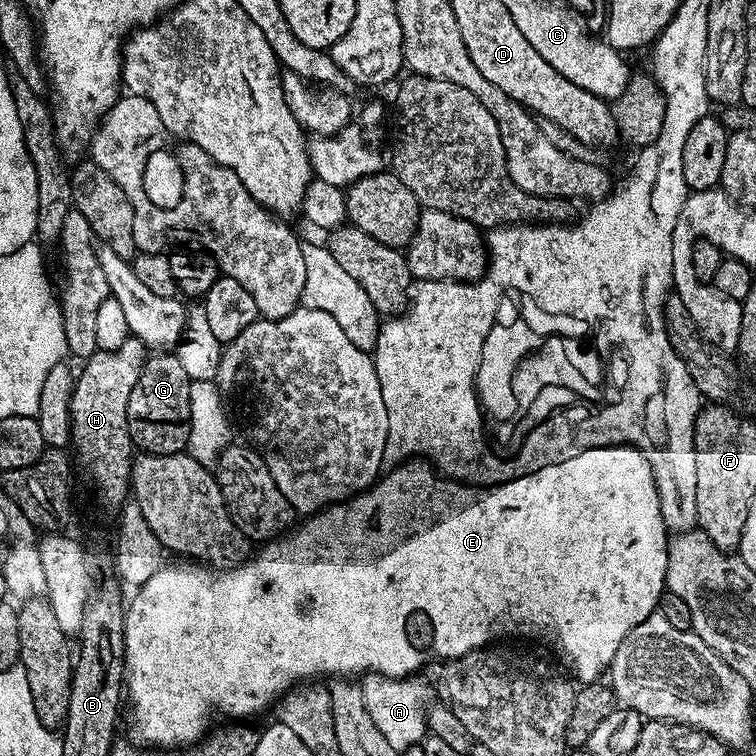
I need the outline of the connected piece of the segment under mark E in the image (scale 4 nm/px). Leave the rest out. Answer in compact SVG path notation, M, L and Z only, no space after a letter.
M627 446L591 448L585 452L580 452L574 458L566 458L566 462L542 466L537 472L527 472L524 476L519 476L513 480L507 480L504 484L494 484L491 486L477 486L474 484L466 484L459 480L445 478L443 475L438 474L437 469L428 462L400 462L393 468L396 469L394 469L393 472L385 471L371 488L365 488L364 491L358 492L354 496L349 496L346 500L341 500L339 504L333 504L315 514L309 515L307 519L305 519L308 521L306 521L297 532L289 531L279 538L269 539L267 543L265 543L268 545L266 545L256 557L253 555L245 562L237 563L235 566L224 566L219 570L213 570L208 566L196 566L200 568L183 568L180 564L172 564L169 568L168 565L161 566L145 584L139 585L139 587L133 591L136 593L130 596L124 610L124 675L126 677L126 700L127 703L128 700L132 703L132 720L136 723L137 734L141 736L139 739L143 741L145 745L153 746L152 744L157 744L160 748L176 748L179 744L184 744L183 746L195 745L197 742L203 740L206 733L209 731L210 725L208 725L208 723L212 720L211 712L214 711L215 708L224 716L232 716L228 718L248 718L244 716L256 716L259 712L266 711L268 707L269 711L288 689L295 688L297 684L307 681L309 678L324 678L320 676L328 676L327 678L352 678L357 675L355 672L403 678L419 673L421 671L420 667L424 664L424 656L420 653L419 646L412 641L411 634L408 633L408 623L411 622L412 616L418 615L419 612L428 612L428 624L432 627L432 648L441 656L441 661L447 662L455 660L457 656L465 656L465 654L472 652L475 648L491 645L493 642L499 641L496 640L499 636L545 636L546 639L553 640L553 642L564 651L565 658L572 663L572 668L576 671L577 677L575 676L575 679L577 681L596 682L603 677L600 676L603 672L605 675L605 673L611 669L614 654L618 654L618 646L622 646L622 638L626 638L626 634L630 629L634 626L638 626L642 622L646 622L657 611L660 598L666 591L664 579L666 578L666 570L668 569L668 541L670 539L670 533L668 529L664 527L662 506L658 498L654 474L650 470L650 462L646 462L644 453L639 452L637 448L630 448Z

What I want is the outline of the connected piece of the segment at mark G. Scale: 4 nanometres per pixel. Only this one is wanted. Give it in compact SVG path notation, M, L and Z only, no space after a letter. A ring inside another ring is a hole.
M152 354L147 357L138 374L138 382L134 382L134 390L130 390L130 402L128 403L128 429L133 445L141 453L149 456L165 456L175 452L184 452L188 447L190 438L190 372L186 369L185 361L176 354ZM156 416L164 424L168 424L168 444L164 440L152 440L152 432L160 428Z

